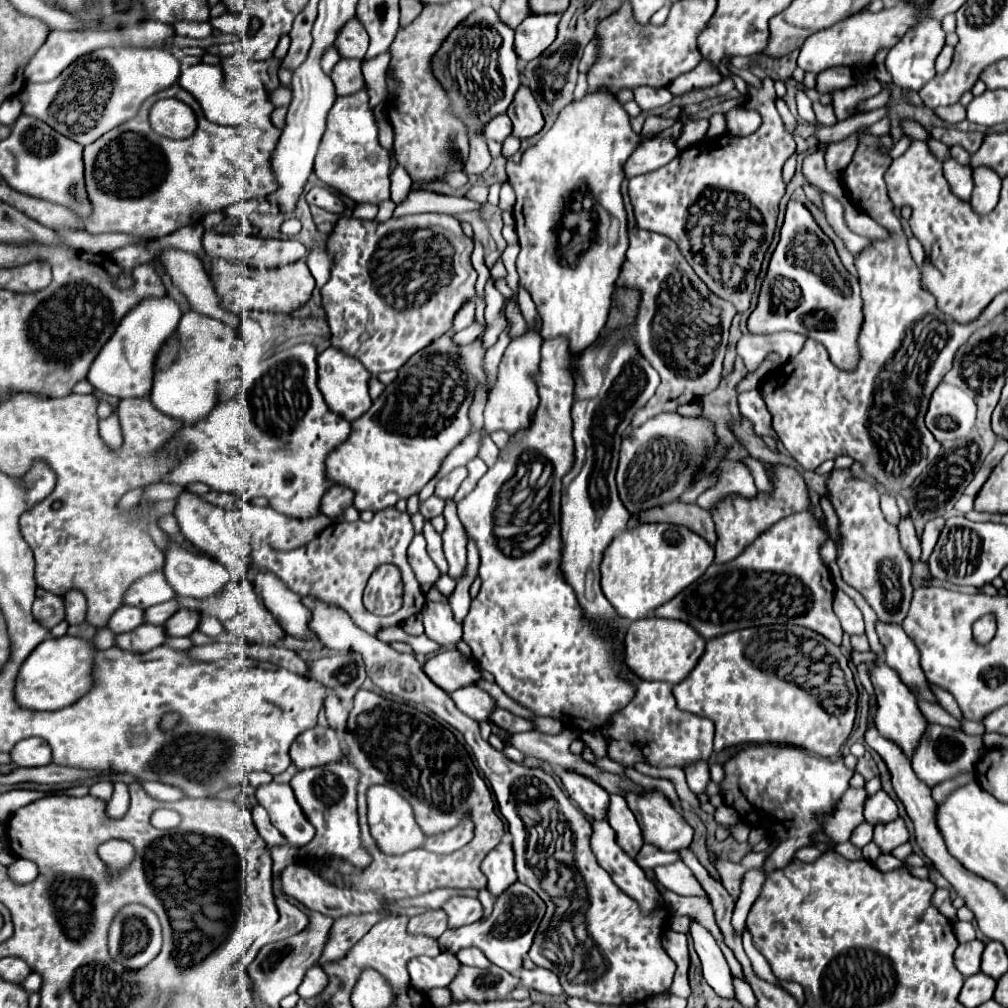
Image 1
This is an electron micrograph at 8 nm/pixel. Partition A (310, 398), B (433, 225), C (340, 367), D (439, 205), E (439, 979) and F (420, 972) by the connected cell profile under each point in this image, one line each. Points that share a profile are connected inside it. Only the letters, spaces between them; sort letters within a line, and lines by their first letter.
A
B
C
D
E F

